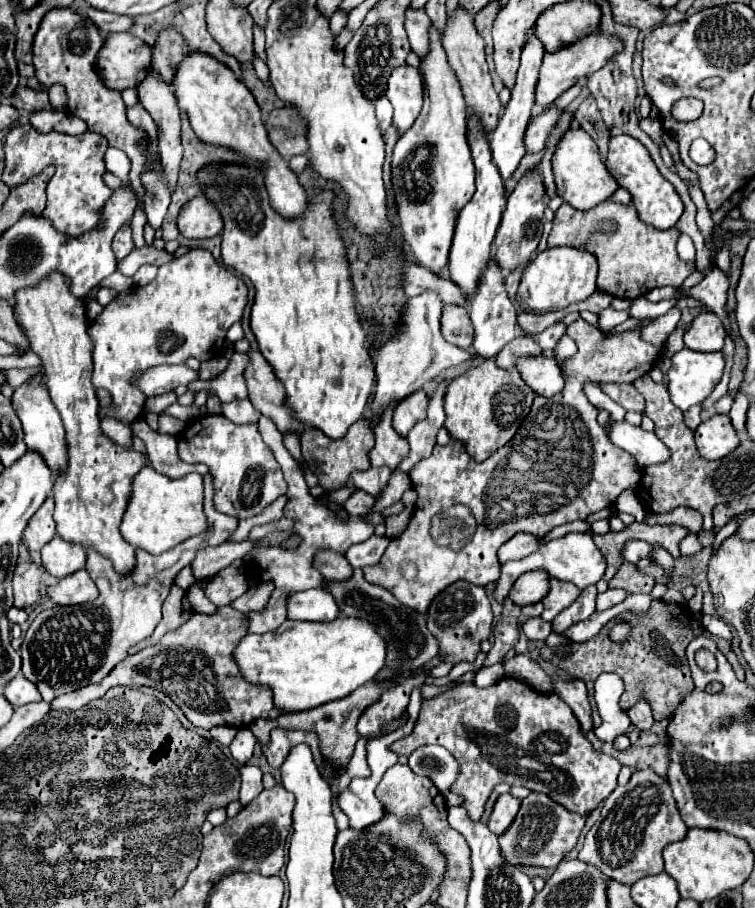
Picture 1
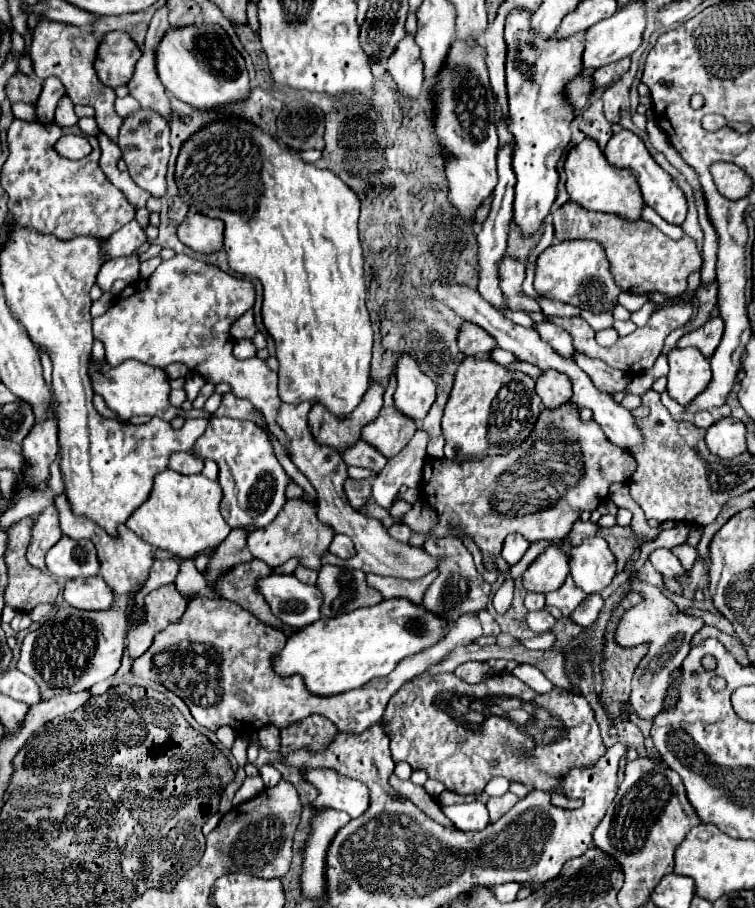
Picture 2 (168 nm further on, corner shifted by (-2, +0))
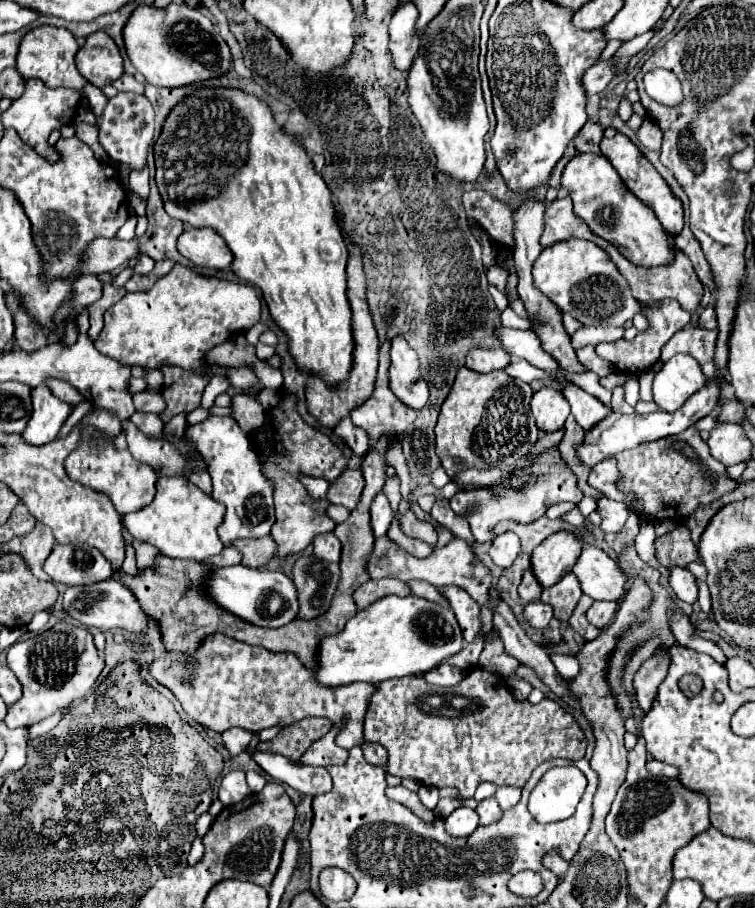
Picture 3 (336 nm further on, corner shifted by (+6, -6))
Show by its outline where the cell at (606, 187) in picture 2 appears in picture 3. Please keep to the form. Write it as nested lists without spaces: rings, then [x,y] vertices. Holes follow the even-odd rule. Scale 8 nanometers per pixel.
[[[576,154],[562,172],[562,188],[568,190],[568,196],[574,202],[574,214],[578,218],[582,218],[596,236],[602,236],[604,240],[614,244],[630,262],[634,262],[638,266],[660,266],[660,264],[666,264],[672,260],[674,248],[670,244],[670,236],[664,232],[664,228],[656,220],[654,212],[648,206],[640,204],[640,200],[636,200],[636,196],[632,196],[632,192],[628,192],[628,188],[620,180],[618,172],[612,168],[612,164],[608,164],[608,160],[604,160],[604,156]]]

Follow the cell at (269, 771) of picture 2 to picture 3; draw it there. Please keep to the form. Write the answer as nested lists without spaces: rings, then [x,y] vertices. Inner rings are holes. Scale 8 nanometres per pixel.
[[[246,772],[246,780],[248,780],[248,786],[250,786],[250,790],[256,794],[256,792],[260,792],[264,786],[266,786],[266,778],[262,776],[262,774],[258,774],[258,772]]]

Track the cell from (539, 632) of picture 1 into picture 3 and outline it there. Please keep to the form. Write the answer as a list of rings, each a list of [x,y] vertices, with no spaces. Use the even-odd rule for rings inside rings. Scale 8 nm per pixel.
[[[532,602],[524,608],[524,620],[528,622],[528,626],[532,626],[536,630],[544,630],[548,626],[550,618],[552,618],[552,608],[548,608],[548,604]]]

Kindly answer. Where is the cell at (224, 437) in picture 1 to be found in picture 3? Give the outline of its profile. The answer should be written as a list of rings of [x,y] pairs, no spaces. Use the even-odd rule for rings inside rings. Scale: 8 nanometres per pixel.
[[[208,416],[204,422],[190,426],[186,430],[186,438],[196,444],[196,450],[208,466],[214,486],[212,498],[226,506],[224,520],[218,526],[218,536],[224,546],[236,538],[268,536],[270,526],[274,524],[274,482],[264,476],[262,462],[258,460],[248,434],[244,434],[230,416]]]

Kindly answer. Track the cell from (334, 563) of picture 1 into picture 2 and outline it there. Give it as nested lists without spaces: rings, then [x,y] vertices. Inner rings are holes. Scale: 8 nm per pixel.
[[[296,498],[296,500],[288,500],[284,504],[280,514],[268,528],[254,530],[248,536],[248,548],[256,558],[264,560],[270,568],[278,568],[286,560],[298,556],[302,560],[302,566],[320,570],[320,566],[322,566],[320,556],[324,552],[328,552],[328,544],[332,542],[332,538],[334,538],[334,530],[332,530],[332,526],[328,526],[316,518],[316,506],[306,502],[304,498]]]

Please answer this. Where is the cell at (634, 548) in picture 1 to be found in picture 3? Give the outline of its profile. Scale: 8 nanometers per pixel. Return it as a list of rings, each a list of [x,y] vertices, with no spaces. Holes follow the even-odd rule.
[[[672,566],[670,568],[670,578],[668,578],[670,588],[676,592],[676,596],[684,602],[694,604],[698,598],[698,588],[696,588],[696,578],[680,566]]]

